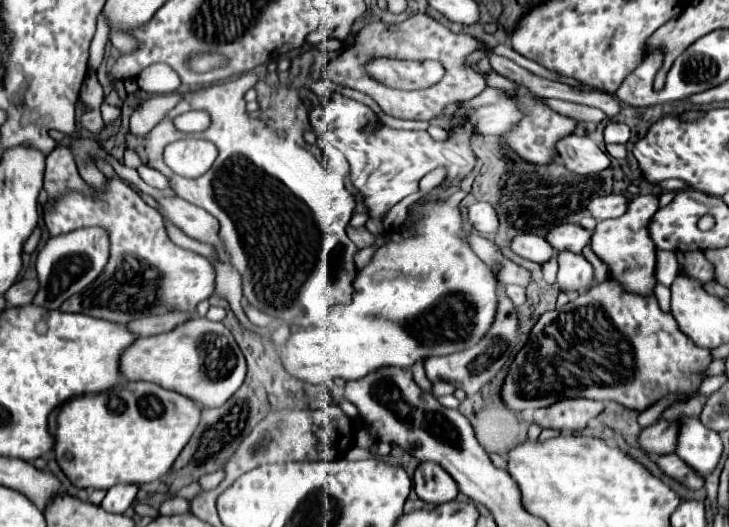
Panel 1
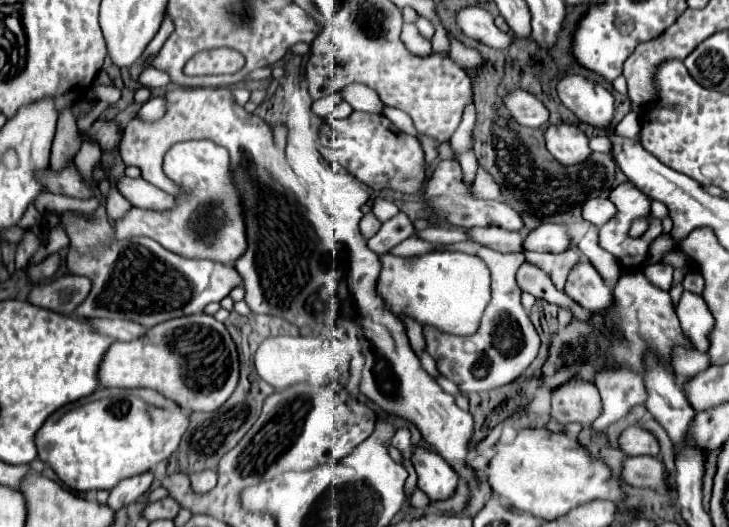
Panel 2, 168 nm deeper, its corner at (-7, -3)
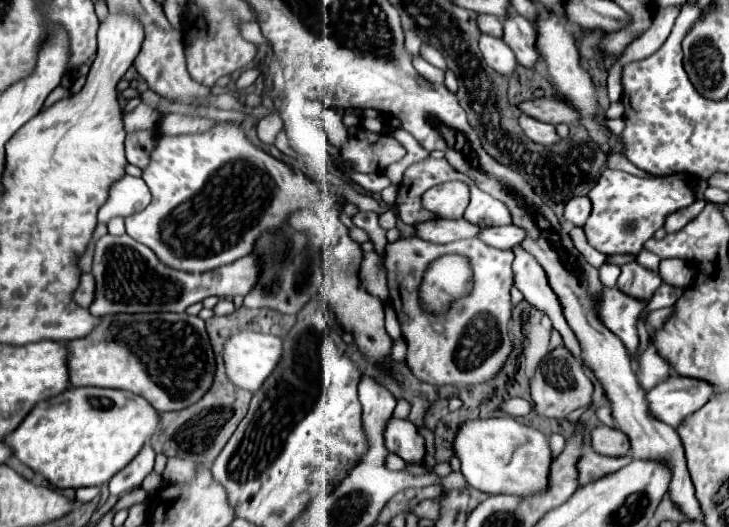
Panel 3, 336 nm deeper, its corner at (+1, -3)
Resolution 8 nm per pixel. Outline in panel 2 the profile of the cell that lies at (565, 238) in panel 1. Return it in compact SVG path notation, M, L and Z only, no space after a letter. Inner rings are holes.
M541 224L525 236L523 246L535 252L565 252L573 242L567 226L563 224Z

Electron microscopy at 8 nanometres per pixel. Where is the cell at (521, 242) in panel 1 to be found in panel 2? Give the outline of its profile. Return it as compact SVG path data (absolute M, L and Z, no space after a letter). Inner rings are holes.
M491 226L491 228L471 228L469 234L473 236L475 242L485 244L499 252L525 252L525 248L521 248L521 240L525 238L521 232L509 232Z

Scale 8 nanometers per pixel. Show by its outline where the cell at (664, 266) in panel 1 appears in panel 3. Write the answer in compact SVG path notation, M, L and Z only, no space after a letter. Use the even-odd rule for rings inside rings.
M649 344L649 348L639 358L635 374L637 374L637 380L639 380L641 388L647 392L649 388L657 386L661 380L667 380L671 376L671 366L659 356L655 346Z

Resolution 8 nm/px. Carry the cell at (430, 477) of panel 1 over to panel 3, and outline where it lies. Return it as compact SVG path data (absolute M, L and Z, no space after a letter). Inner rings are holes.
M389 418L389 428L385 428L385 446L387 450L401 456L407 464L421 462L425 454L423 438L417 434L417 428L407 418Z

